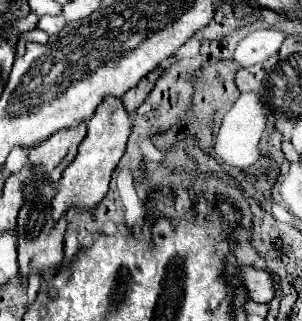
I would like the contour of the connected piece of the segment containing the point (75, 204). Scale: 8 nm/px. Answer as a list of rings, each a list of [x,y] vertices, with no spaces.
[[[106,100],[100,106],[100,112],[88,120],[88,134],[84,142],[78,148],[76,158],[68,168],[64,170],[64,176],[58,182],[56,196],[52,198],[52,218],[58,222],[62,216],[66,216],[70,210],[92,210],[108,192],[108,184],[112,178],[112,172],[126,150],[126,140],[130,136],[132,118],[126,114],[122,100]]]

